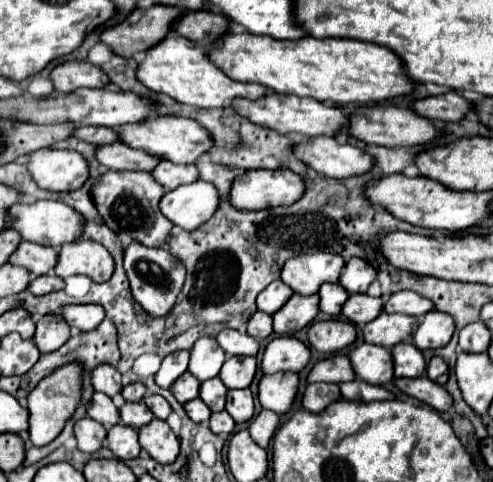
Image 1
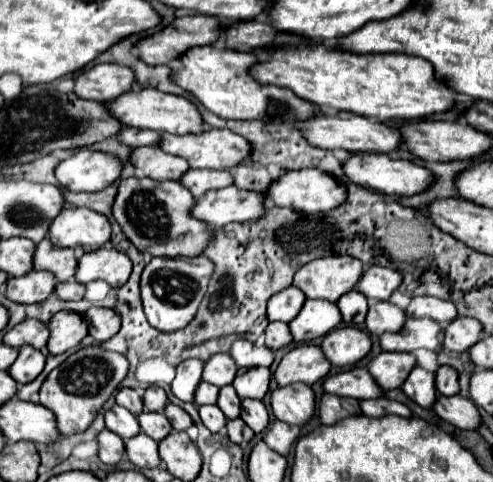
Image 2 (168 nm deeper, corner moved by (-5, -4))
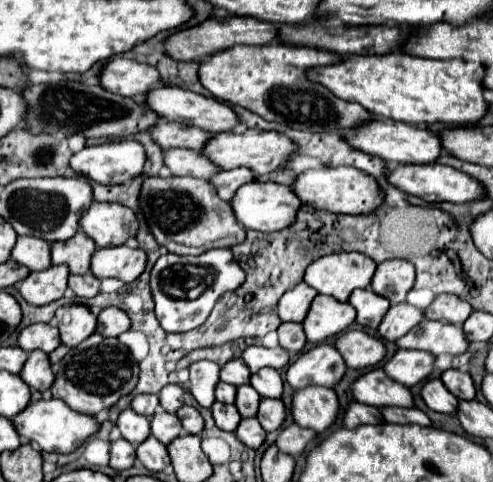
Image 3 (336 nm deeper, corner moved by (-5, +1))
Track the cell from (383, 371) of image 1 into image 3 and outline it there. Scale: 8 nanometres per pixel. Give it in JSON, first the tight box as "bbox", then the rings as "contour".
{"bbox":[385,349,435,387],"contour":[[[399,349],[385,365],[385,373],[405,387],[413,387],[431,377],[435,355],[415,349]]]}

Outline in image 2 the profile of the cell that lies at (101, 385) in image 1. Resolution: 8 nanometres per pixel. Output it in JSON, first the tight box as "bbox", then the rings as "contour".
{"bbox":[115,388,143,416],"contour":[[[119,388],[117,394],[115,394],[115,400],[119,406],[127,408],[129,412],[133,412],[135,416],[143,410],[143,402],[141,402],[141,396],[133,390],[133,388]]]}

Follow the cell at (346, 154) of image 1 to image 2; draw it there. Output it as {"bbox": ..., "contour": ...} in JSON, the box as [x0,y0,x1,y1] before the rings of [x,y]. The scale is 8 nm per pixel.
{"bbox":[343,154,433,196],"contour":[[[351,154],[343,162],[343,174],[345,174],[345,180],[349,180],[357,186],[371,188],[371,190],[381,192],[381,194],[395,194],[395,196],[417,194],[433,182],[433,176],[427,168],[413,164],[409,160],[391,158],[389,154]]]}

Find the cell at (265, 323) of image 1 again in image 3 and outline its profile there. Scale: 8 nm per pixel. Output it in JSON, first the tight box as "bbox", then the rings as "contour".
{"bbox":[277,323,307,353],"contour":[[[283,323],[277,329],[277,333],[279,333],[279,345],[289,353],[299,353],[307,343],[301,323]]]}

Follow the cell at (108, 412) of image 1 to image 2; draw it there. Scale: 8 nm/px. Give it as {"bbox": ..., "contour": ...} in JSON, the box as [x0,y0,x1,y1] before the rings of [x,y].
{"bbox":[105,406,139,440],"contour":[[[113,406],[111,410],[105,412],[105,426],[107,426],[107,430],[119,434],[123,440],[129,440],[131,436],[135,436],[139,432],[137,418],[121,406]]]}

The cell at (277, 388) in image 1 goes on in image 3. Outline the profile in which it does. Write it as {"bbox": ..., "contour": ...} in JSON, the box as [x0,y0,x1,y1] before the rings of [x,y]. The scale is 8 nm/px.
{"bbox":[293,387,339,433],"contour":[[[305,387],[293,395],[293,417],[297,425],[317,433],[327,431],[339,415],[339,397],[327,387]]]}

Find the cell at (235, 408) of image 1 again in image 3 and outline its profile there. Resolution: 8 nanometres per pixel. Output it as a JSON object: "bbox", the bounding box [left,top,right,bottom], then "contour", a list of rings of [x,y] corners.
{"bbox":[257,399,285,431],"contour":[[[261,399],[257,419],[265,431],[275,431],[285,421],[285,403],[281,399]]]}

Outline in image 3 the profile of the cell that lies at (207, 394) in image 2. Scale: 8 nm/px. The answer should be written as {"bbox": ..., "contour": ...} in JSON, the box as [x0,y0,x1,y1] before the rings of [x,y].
{"bbox":[215,383,235,403],"contour":[[[219,383],[217,389],[215,389],[215,397],[221,401],[221,403],[233,403],[235,401],[235,385],[229,385],[229,383]]]}

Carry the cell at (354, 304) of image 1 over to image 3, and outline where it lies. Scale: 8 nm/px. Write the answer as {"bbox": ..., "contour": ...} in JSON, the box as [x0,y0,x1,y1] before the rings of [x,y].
{"bbox":[379,303,423,341],"contour":[[[409,303],[391,305],[389,313],[383,317],[379,325],[379,335],[387,341],[397,341],[399,337],[407,335],[415,325],[419,325],[423,317],[423,309],[417,309]]]}

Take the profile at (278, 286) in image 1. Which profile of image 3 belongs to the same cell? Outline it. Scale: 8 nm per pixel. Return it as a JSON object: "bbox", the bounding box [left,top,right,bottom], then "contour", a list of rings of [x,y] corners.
{"bbox":[277,283,319,323],"contour":[[[299,283],[291,291],[287,291],[281,297],[279,307],[277,307],[281,321],[301,323],[303,317],[307,317],[307,309],[311,307],[311,301],[315,299],[315,295],[319,295],[319,293],[315,289],[311,289],[307,283]]]}

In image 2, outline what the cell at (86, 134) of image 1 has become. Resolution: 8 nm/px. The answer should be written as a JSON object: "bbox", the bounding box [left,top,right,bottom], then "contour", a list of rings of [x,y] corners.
{"bbox":[115,128,159,148],"contour":[[[123,128],[115,136],[119,142],[127,144],[129,148],[139,148],[139,146],[155,146],[159,142],[159,132],[153,130],[141,130],[141,128]]]}

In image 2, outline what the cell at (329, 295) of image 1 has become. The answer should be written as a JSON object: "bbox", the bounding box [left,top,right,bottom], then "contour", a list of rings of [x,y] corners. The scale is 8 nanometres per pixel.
{"bbox":[337,290,367,326],"contour":[[[351,290],[347,294],[343,294],[343,298],[339,298],[337,302],[339,310],[341,310],[341,316],[343,316],[343,322],[347,324],[353,324],[353,326],[359,326],[363,324],[365,320],[365,312],[367,312],[367,298],[357,292],[357,290]]]}

